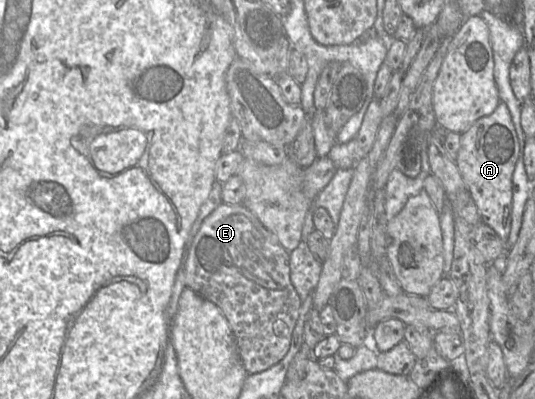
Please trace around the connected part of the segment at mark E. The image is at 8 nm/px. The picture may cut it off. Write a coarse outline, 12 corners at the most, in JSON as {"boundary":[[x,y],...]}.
{"boundary":[[222,202],[186,287],[229,323],[248,374],[289,351],[302,300],[289,252]]}

